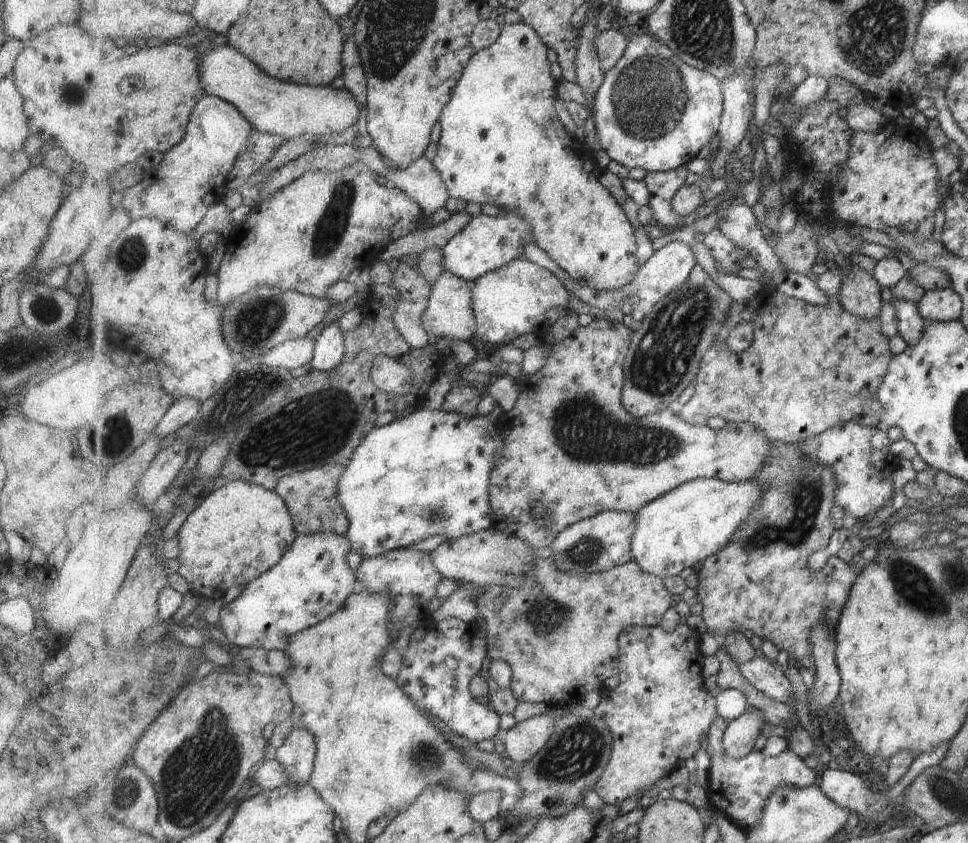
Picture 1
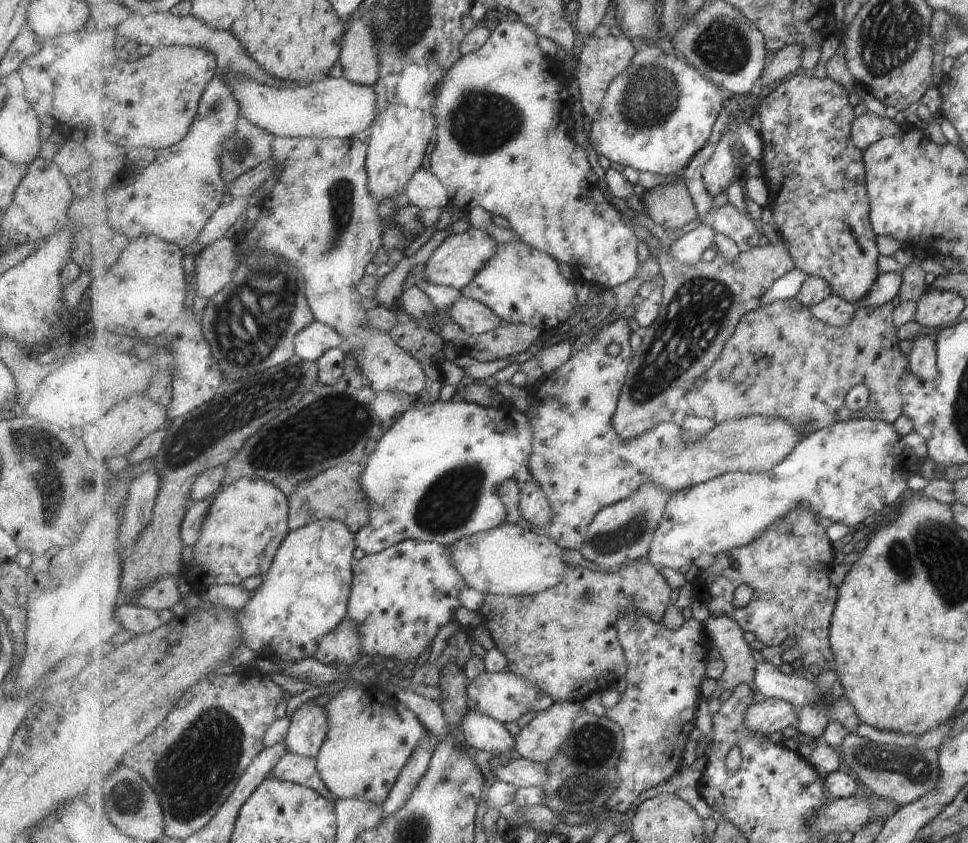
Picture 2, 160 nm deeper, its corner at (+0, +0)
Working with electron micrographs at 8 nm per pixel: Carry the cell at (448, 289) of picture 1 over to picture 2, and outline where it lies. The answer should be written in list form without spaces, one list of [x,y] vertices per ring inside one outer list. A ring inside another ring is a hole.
[[[463,294],[451,306],[451,310],[452,317],[467,332],[474,335],[494,331],[503,325],[507,325],[489,306],[485,306],[481,301],[467,298]]]

